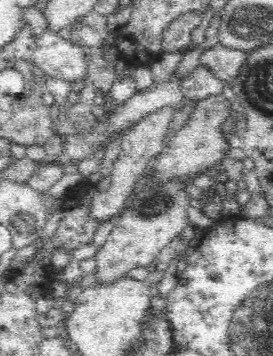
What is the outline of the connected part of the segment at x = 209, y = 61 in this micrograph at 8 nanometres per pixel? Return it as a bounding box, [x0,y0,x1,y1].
[199,43,247,83]

